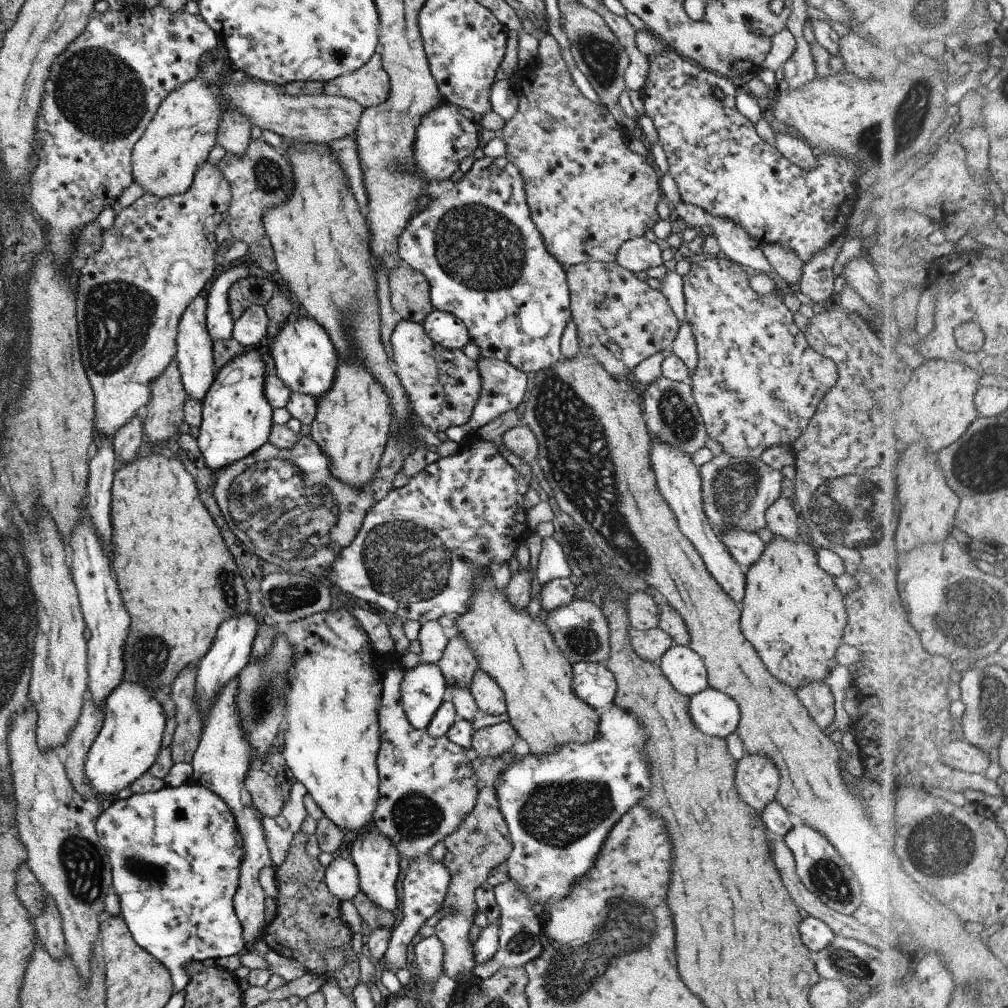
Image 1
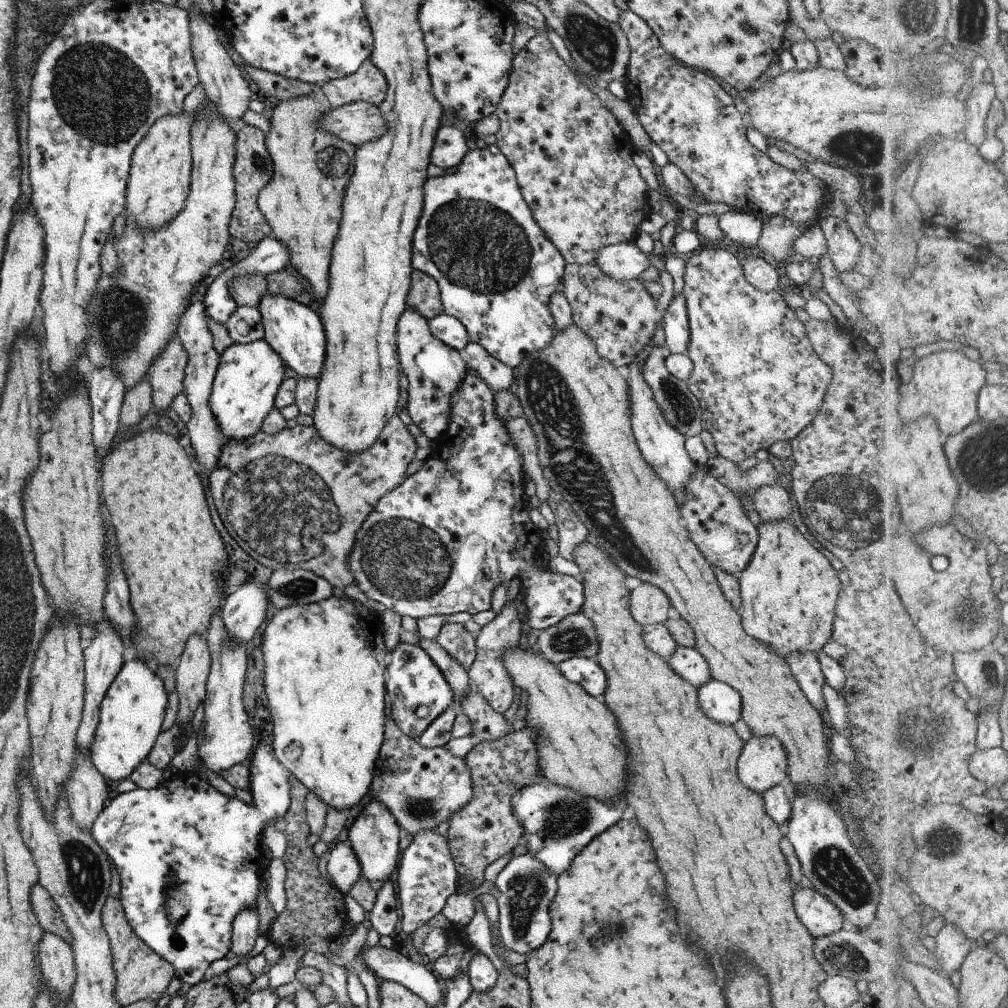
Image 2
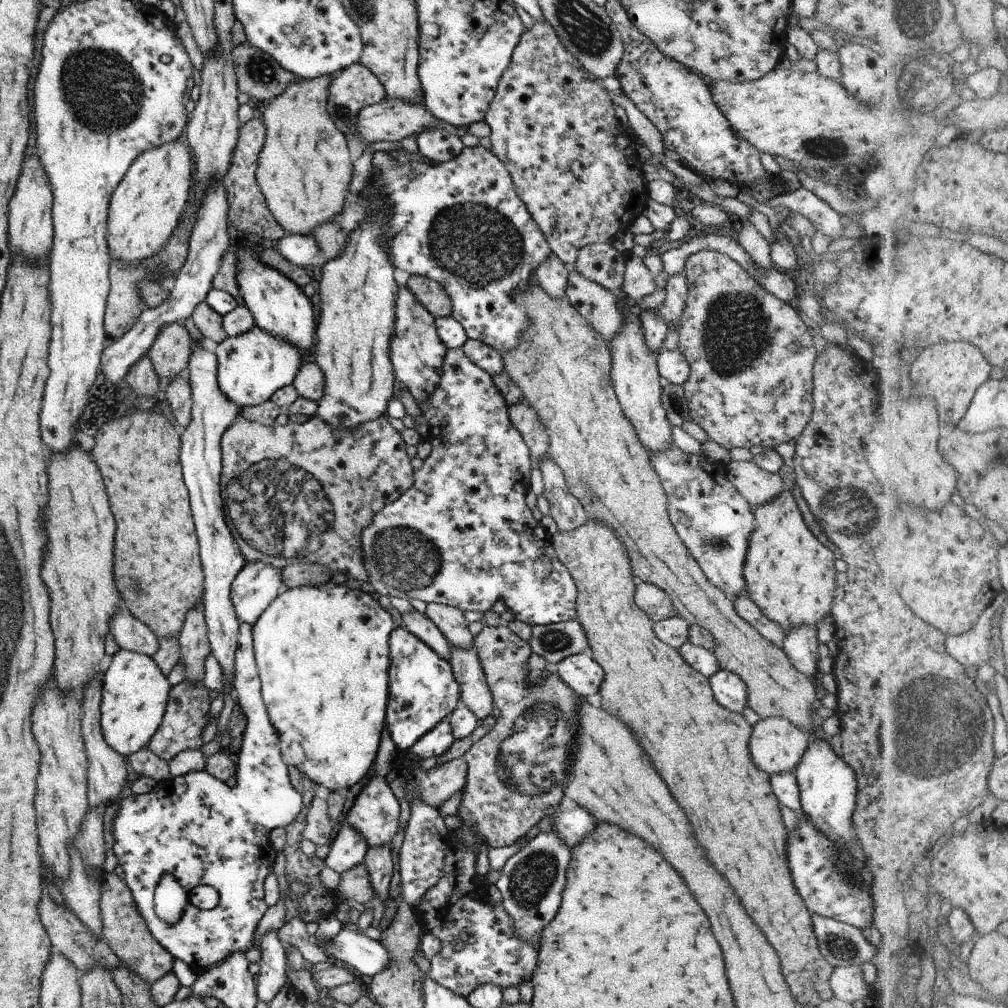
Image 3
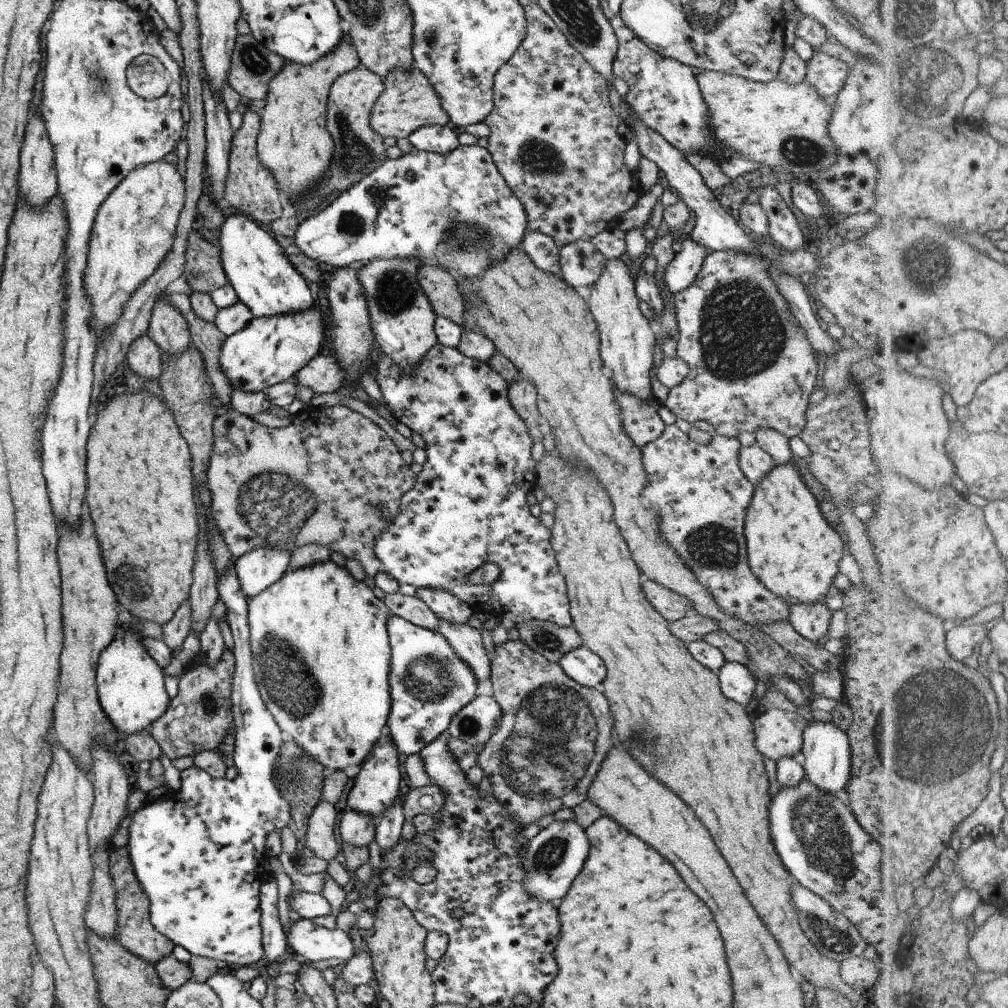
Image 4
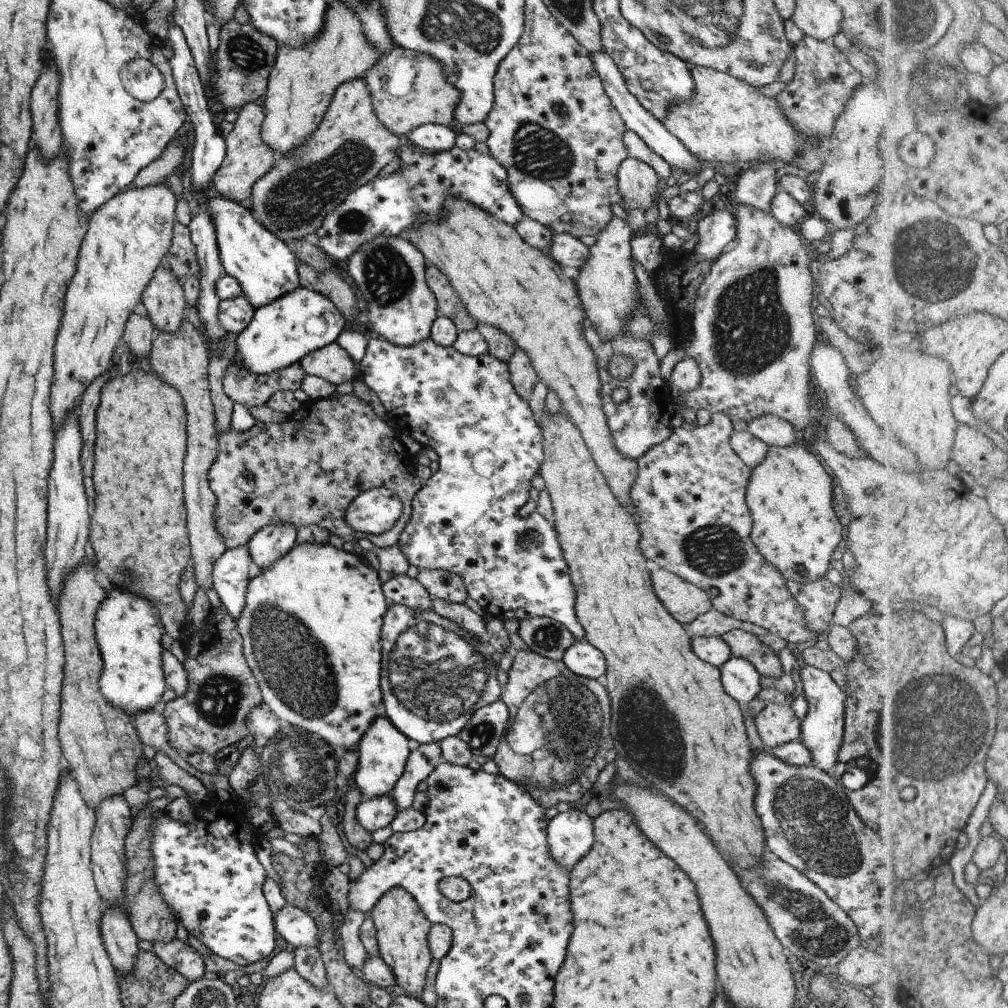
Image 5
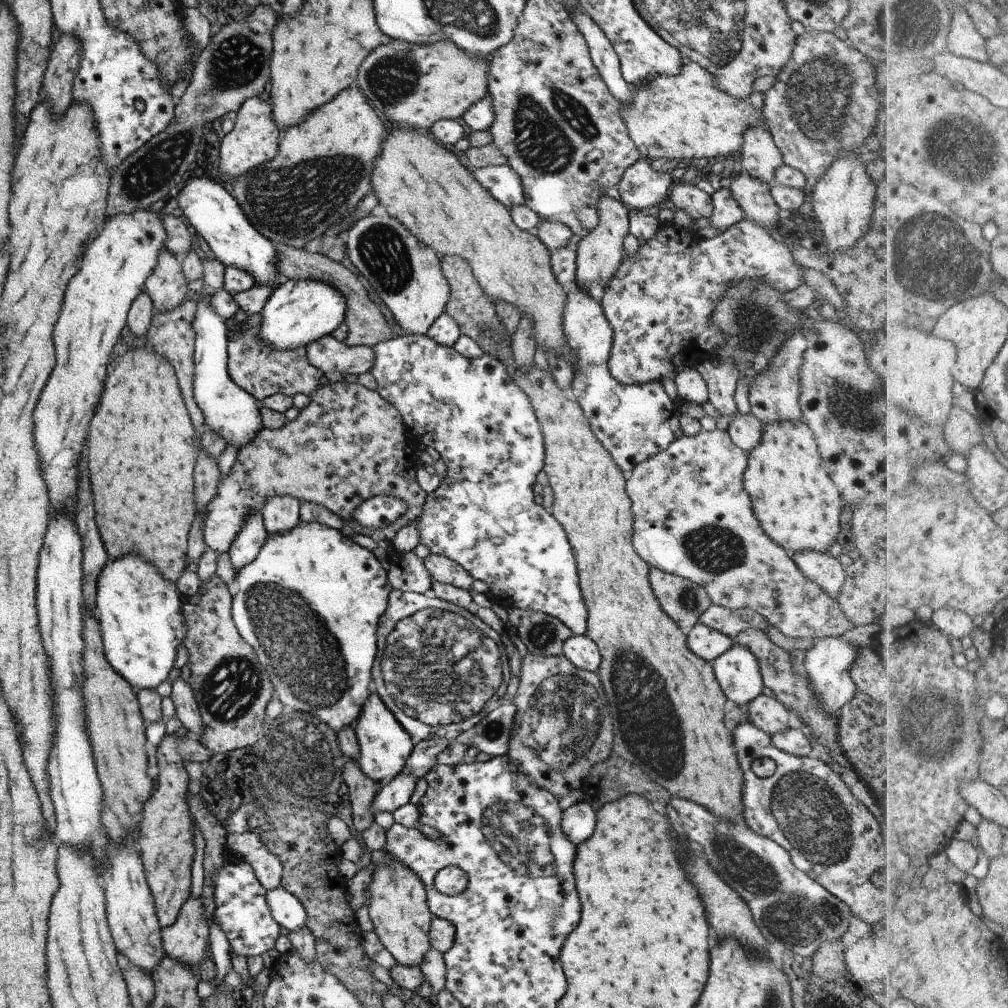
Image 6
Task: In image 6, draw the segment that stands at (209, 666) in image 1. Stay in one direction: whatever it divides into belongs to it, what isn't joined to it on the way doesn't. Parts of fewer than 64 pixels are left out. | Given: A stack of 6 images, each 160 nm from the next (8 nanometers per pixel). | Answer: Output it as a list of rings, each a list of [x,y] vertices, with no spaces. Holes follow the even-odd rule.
[[[271,496],[261,508],[261,520],[266,536],[285,534],[297,526],[299,502],[291,496]]]

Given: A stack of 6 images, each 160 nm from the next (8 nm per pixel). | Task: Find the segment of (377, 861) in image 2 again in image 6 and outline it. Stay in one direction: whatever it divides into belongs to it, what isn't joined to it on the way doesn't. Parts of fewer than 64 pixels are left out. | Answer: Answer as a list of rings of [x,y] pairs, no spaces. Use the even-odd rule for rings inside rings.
[[[369,694],[367,702],[363,704],[363,710],[359,712],[357,720],[353,724],[354,734],[358,743],[357,768],[363,776],[377,784],[388,782],[402,771],[407,756],[413,749],[410,737],[397,724],[391,712],[385,708],[377,694]]]

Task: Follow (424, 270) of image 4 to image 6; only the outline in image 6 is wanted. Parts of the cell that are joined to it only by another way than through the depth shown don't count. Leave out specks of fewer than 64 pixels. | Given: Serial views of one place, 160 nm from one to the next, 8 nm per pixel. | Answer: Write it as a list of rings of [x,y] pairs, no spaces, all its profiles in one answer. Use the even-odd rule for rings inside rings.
[[[445,254],[439,257],[439,268],[443,272],[443,278],[447,282],[449,288],[449,299],[445,304],[444,313],[449,316],[452,320],[455,320],[457,327],[459,328],[459,333],[464,336],[469,336],[477,342],[477,346],[483,350],[484,354],[489,354],[493,358],[499,358],[499,362],[505,366],[505,372],[511,376],[511,380],[515,382],[515,385],[527,396],[529,400],[532,412],[539,424],[542,440],[544,444],[544,462],[542,470],[547,475],[547,482],[551,490],[553,491],[553,503],[551,504],[551,515],[555,518],[555,521],[561,526],[564,531],[566,540],[571,548],[571,553],[573,554],[573,559],[576,563],[576,572],[578,576],[578,586],[581,588],[581,598],[587,612],[587,636],[595,642],[595,646],[599,646],[599,654],[601,654],[601,664],[597,668],[599,672],[599,680],[603,684],[603,692],[605,692],[605,698],[607,698],[607,708],[610,711],[610,720],[612,726],[612,752],[615,752],[619,758],[635,764],[641,772],[647,772],[647,776],[657,782],[659,786],[663,786],[669,794],[673,796],[681,796],[681,798],[687,798],[687,800],[695,800],[699,802],[701,806],[707,806],[707,810],[711,810],[711,816],[725,816],[729,822],[739,822],[742,818],[743,806],[742,806],[742,780],[741,770],[739,770],[739,764],[735,762],[735,750],[731,746],[731,734],[725,730],[723,722],[721,722],[721,716],[723,716],[723,704],[725,704],[725,696],[719,684],[715,681],[715,676],[713,670],[711,669],[711,664],[701,658],[695,656],[689,651],[686,644],[686,636],[682,634],[681,630],[673,624],[673,620],[668,618],[661,612],[655,596],[651,588],[649,588],[649,582],[647,582],[648,573],[651,568],[635,554],[633,546],[631,546],[632,538],[632,524],[633,524],[633,514],[631,513],[631,502],[627,497],[624,490],[624,479],[622,478],[622,471],[617,467],[617,464],[611,460],[611,456],[605,451],[605,448],[599,444],[595,439],[595,436],[591,433],[590,427],[588,426],[585,416],[583,416],[583,410],[579,407],[579,404],[574,401],[567,390],[560,390],[555,386],[553,378],[549,376],[549,371],[539,370],[535,365],[528,370],[527,373],[521,374],[513,360],[511,360],[511,350],[510,343],[511,338],[507,335],[503,324],[501,324],[500,319],[495,314],[494,304],[485,294],[483,290],[479,288],[479,284],[475,282],[473,274],[471,274],[471,268],[467,266],[467,262],[463,262],[463,258],[455,256],[455,254]]]

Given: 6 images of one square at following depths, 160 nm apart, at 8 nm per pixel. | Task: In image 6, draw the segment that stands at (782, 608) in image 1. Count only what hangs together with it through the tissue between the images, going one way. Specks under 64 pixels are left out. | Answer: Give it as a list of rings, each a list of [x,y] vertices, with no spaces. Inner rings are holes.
[[[797,419],[769,422],[760,430],[759,446],[747,455],[742,477],[743,490],[751,500],[753,516],[763,534],[775,546],[781,546],[787,556],[803,550],[827,553],[831,545],[838,542],[842,500],[819,460],[809,428]]]

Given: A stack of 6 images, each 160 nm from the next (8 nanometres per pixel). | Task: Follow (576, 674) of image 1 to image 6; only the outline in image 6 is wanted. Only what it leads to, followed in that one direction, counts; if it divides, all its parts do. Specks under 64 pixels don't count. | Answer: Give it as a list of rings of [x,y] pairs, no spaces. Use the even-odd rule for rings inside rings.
[[[583,634],[572,635],[563,642],[562,656],[571,662],[572,666],[583,671],[597,670],[599,666],[599,652],[597,646]]]

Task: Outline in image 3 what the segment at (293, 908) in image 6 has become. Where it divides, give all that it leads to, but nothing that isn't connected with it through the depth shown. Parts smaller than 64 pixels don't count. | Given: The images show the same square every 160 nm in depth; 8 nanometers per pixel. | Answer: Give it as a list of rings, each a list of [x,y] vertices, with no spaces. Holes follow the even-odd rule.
[[[342,926],[332,939],[317,948],[326,954],[330,962],[339,960],[351,966],[355,974],[364,982],[388,963],[387,951],[381,943],[369,939],[363,933],[353,932]]]

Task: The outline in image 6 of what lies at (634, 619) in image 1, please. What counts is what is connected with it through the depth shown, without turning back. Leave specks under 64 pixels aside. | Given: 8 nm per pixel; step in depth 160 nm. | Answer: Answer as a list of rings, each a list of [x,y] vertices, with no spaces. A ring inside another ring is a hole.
[[[651,568],[648,578],[661,610],[683,632],[693,628],[698,623],[697,618],[711,605],[701,585],[681,576]]]

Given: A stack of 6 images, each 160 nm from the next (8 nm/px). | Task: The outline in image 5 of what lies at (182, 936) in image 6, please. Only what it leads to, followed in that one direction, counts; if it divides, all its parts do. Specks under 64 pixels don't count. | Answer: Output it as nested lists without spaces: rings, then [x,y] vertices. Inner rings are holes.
[[[173,938],[171,942],[152,942],[152,952],[167,966],[179,972],[187,982],[196,981],[204,974],[201,956],[185,942]]]

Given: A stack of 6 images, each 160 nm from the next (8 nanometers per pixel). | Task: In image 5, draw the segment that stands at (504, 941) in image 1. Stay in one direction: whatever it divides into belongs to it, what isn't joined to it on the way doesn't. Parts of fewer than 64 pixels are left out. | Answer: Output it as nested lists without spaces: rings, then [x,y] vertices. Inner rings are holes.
[[[583,811],[558,813],[547,822],[546,842],[551,860],[570,871],[593,846],[591,819]]]

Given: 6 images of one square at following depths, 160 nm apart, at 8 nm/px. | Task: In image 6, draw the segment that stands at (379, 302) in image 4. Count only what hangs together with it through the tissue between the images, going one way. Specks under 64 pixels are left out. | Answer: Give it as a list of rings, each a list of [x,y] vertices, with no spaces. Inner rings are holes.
[[[365,216],[352,224],[345,232],[344,251],[351,264],[357,268],[359,274],[365,277],[379,300],[391,313],[392,320],[406,335],[426,335],[431,324],[445,311],[445,304],[449,299],[449,288],[443,272],[439,268],[439,256],[419,242],[413,234],[409,234],[395,218],[391,216]]]

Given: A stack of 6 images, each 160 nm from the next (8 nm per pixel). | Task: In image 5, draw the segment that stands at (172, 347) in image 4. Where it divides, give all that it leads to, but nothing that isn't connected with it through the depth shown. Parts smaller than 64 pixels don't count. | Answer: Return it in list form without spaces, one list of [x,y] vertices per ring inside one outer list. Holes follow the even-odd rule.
[[[157,268],[151,281],[145,286],[141,296],[147,318],[155,332],[175,332],[183,322],[186,302],[183,298],[181,282],[171,274],[171,270]]]

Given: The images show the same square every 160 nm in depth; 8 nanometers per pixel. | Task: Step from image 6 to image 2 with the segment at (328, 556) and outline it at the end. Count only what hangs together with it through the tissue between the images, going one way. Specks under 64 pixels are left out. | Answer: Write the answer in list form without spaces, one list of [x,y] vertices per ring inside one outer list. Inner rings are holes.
[[[329,595],[325,600],[304,605],[291,605],[277,609],[266,622],[263,635],[259,643],[260,653],[263,662],[263,678],[262,685],[264,688],[265,700],[269,707],[272,722],[272,733],[270,741],[272,745],[272,753],[275,758],[293,775],[308,792],[316,794],[329,807],[347,812],[353,804],[357,804],[370,789],[374,766],[378,758],[378,752],[384,737],[385,714],[383,714],[383,706],[385,706],[385,654],[387,650],[383,645],[383,628],[382,619],[377,613],[368,611],[357,601],[349,597],[337,597]]]

